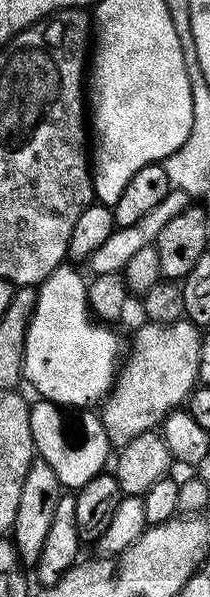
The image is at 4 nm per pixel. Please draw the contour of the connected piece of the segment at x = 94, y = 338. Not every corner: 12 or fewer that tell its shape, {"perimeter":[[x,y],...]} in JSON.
{"perimeter":[[70,263],[37,288],[23,375],[71,410],[98,405],[121,367]]}

